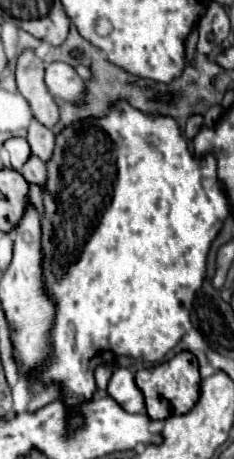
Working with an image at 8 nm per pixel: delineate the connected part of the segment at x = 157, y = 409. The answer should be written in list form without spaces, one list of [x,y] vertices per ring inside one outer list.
[[[182,351],[166,363],[150,369],[140,369],[136,373],[136,385],[144,393],[146,411],[152,419],[168,419],[172,415],[188,413],[200,399],[200,381],[202,379],[198,373],[198,359],[190,351]]]

